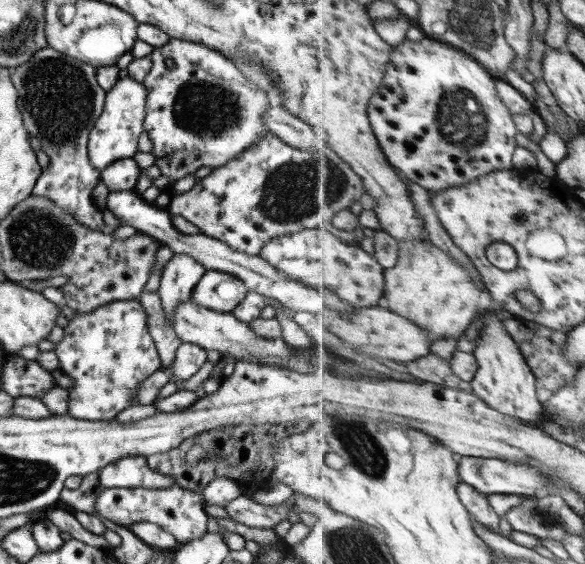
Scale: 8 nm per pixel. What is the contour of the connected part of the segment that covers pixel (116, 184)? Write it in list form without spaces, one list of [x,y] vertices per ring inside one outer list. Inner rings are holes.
[[[133,158],[116,159],[99,171],[99,177],[109,192],[134,191],[140,170]]]

